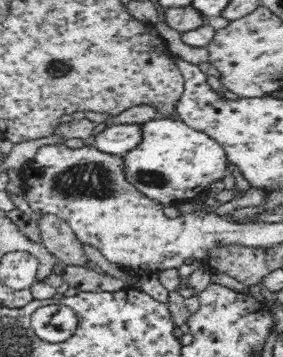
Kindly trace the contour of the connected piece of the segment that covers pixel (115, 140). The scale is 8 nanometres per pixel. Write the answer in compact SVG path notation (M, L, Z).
M126 123L107 127L94 137L94 147L102 153L125 154L140 143L142 139L141 125Z

